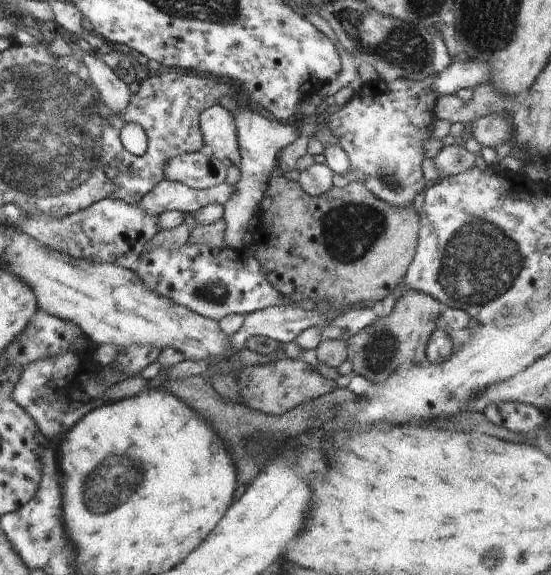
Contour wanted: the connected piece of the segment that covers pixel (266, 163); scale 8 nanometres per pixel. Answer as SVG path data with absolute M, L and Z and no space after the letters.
M239 107L238 112L233 112L235 125L237 126L237 135L240 146L241 161L239 164L240 179L238 183L232 185L234 191L228 199L223 214L227 227L225 230L226 246L238 250L245 247L242 241L244 233L247 232L250 221L255 215L255 208L263 199L268 181L272 175L273 167L277 164L278 151L288 147L296 141L301 135L302 125L298 120L289 123L278 123L272 119L262 117L258 112Z

